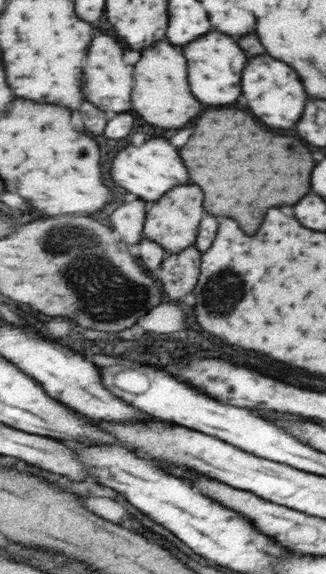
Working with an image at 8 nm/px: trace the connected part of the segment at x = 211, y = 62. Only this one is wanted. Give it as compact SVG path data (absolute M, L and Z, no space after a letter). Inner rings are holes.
M212 32L208 38L200 38L200 42L184 46L184 54L188 54L188 66L192 66L192 94L196 94L200 102L224 106L232 104L240 96L240 74L246 66L246 56L226 34Z

